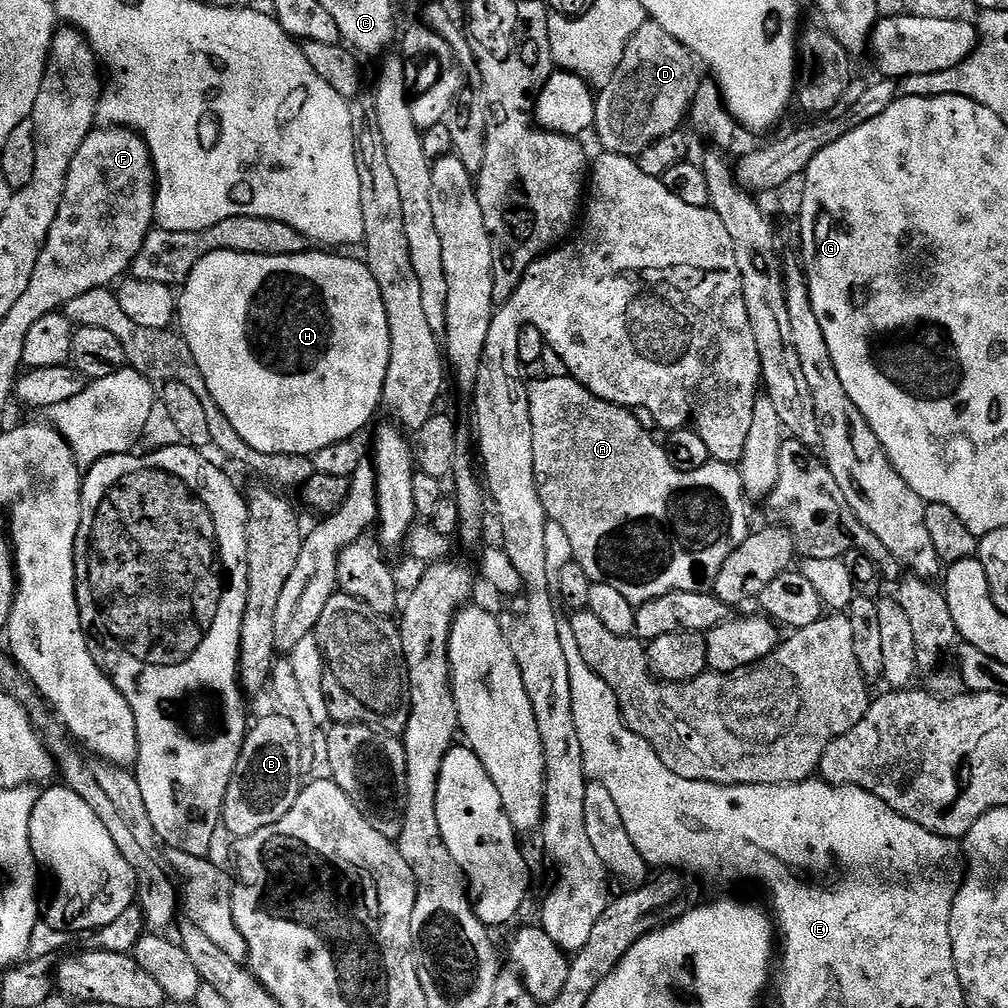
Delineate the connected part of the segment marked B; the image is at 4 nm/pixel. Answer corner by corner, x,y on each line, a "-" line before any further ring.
279,714
264,716
248,729
230,786
226,790
224,811
222,813
223,831
228,831
232,838
249,836
262,826
278,822
294,806
302,787
300,771
300,739
294,722

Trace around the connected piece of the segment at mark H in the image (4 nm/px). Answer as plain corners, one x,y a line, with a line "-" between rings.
230,250
206,254
206,258
192,267
188,281
178,292
178,331
190,346
190,354
194,354
198,370
202,370
202,378
206,378
206,390
210,390
214,402
218,402
218,410
226,414
230,426
238,430
238,438
262,454
311,458
322,446
334,446
334,442
359,437
384,399
386,366
390,366
390,322
386,318
386,306
382,306
382,290
363,259
331,256
328,250
316,251
320,252
309,250
293,256
259,256

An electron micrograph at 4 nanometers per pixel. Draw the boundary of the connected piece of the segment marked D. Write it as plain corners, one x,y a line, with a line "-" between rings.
645,22
630,38
630,42
626,46
626,50
622,54
622,62
618,62
618,70
614,70
614,78
610,78
610,82
605,88
599,89
596,97
596,123
594,125
594,136
600,139
600,148
605,152
613,152
614,154
622,154
633,158
639,157
642,150
646,150
646,146
650,146
650,142
654,142
658,138
662,138
666,134
677,131
681,127
680,123
687,121
690,116
692,101
697,92
701,91
700,76
696,73
698,69
697,61
691,52
682,46
682,42
678,42
678,38
674,38
670,34
666,34
666,30
662,30
662,26
651,22

